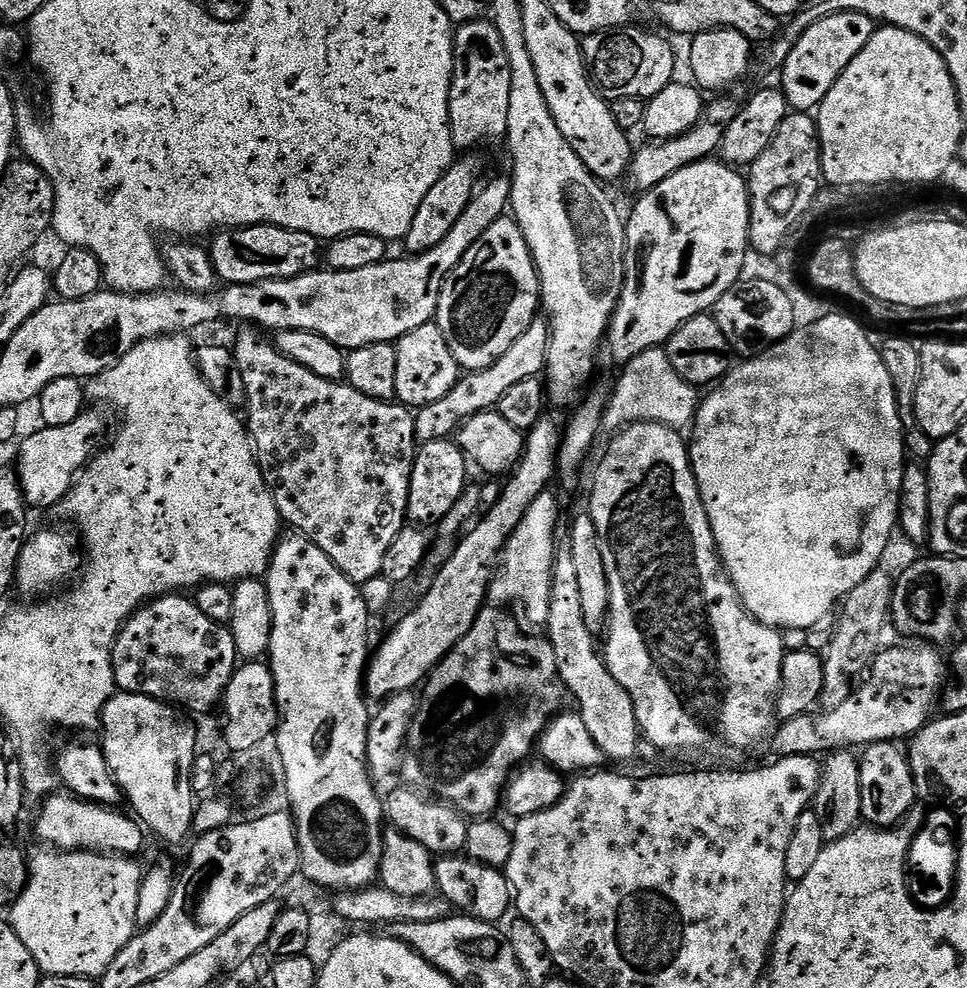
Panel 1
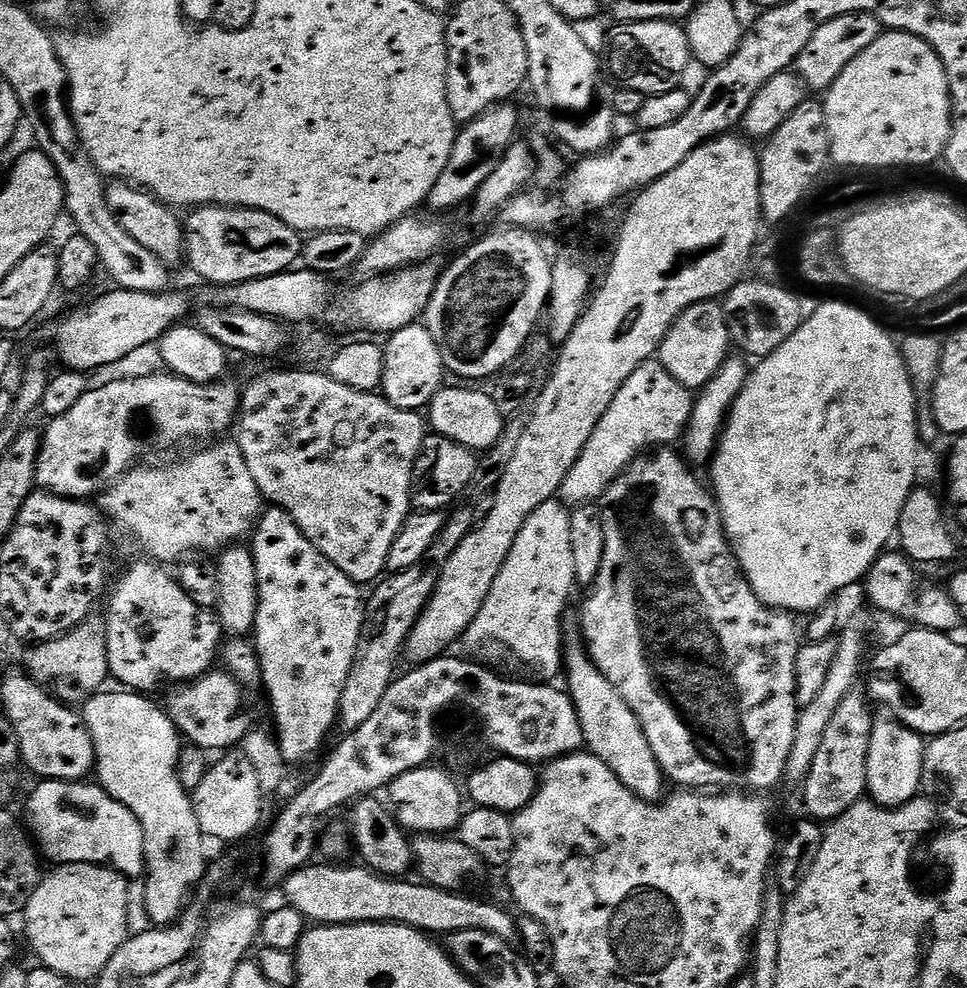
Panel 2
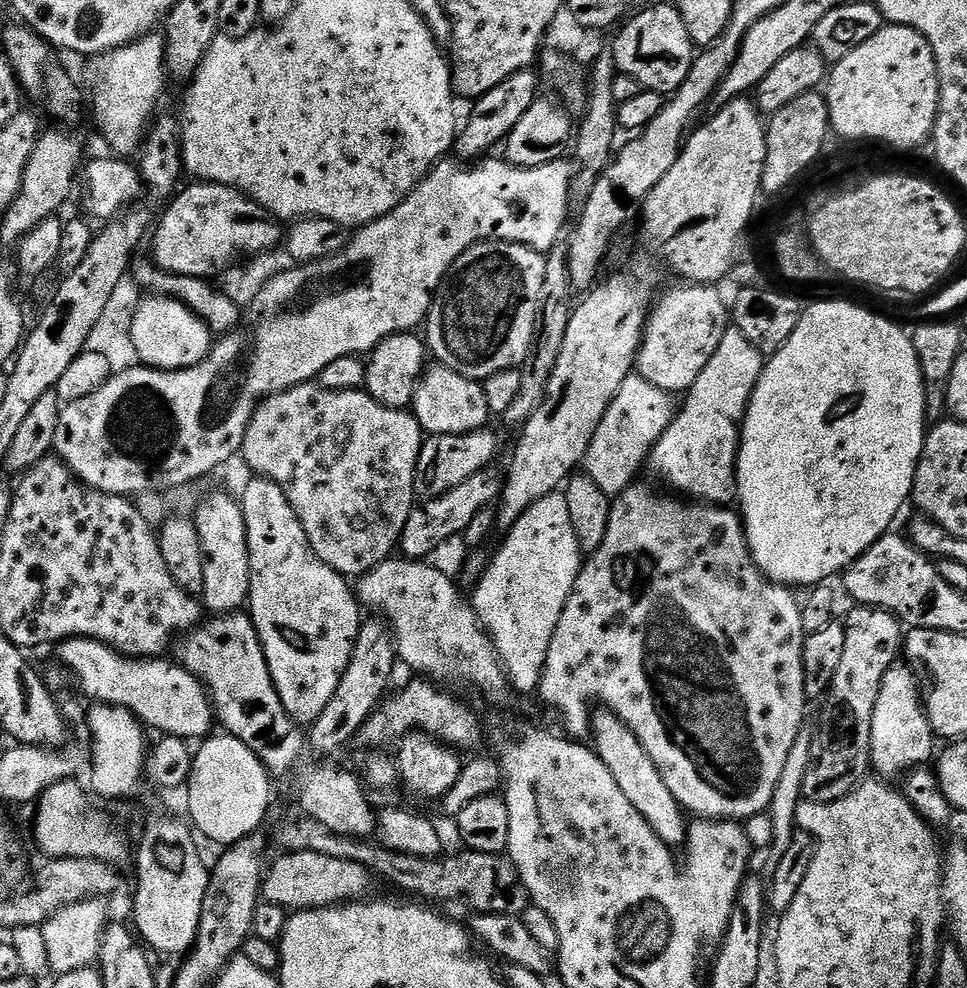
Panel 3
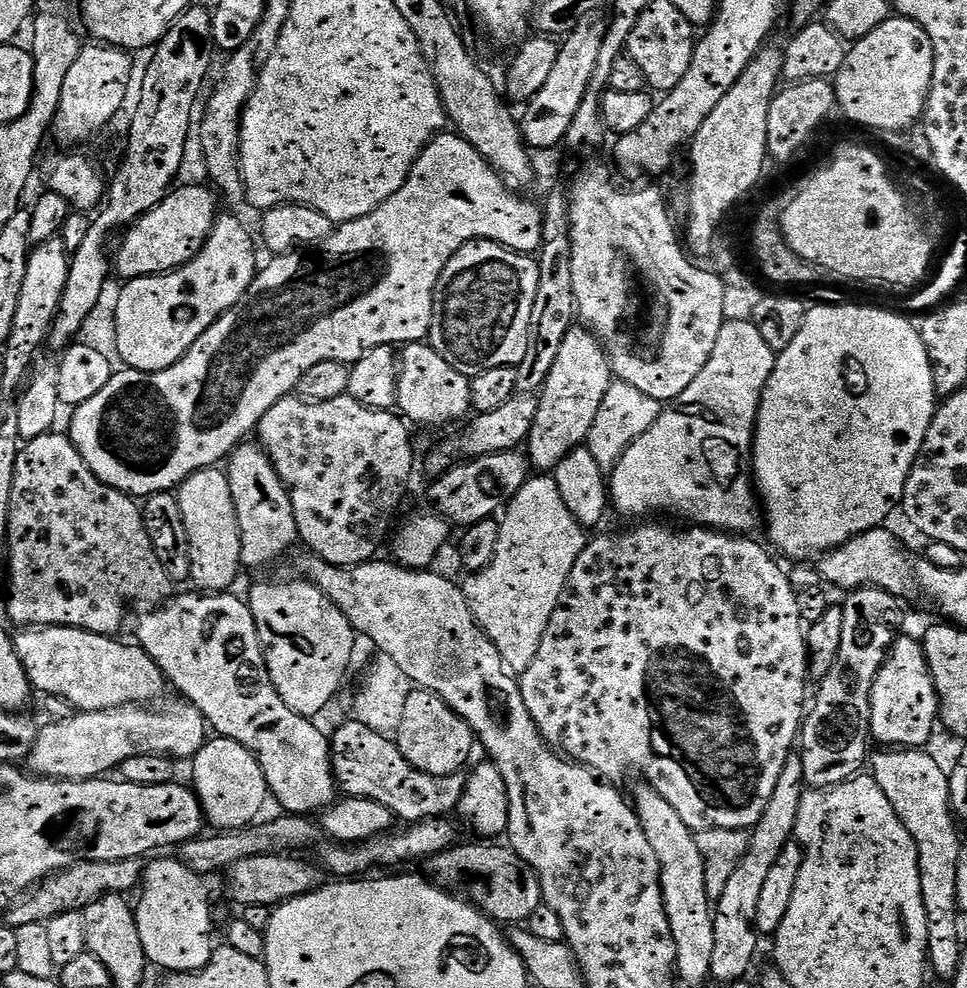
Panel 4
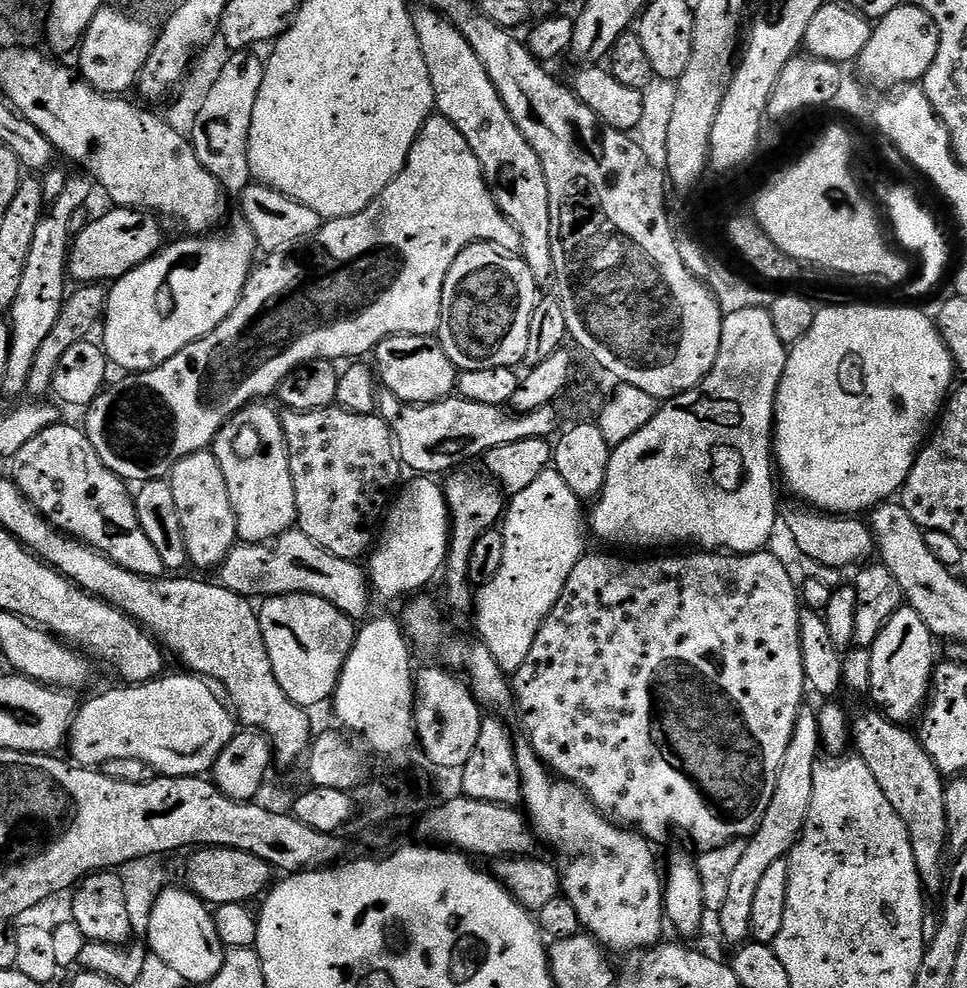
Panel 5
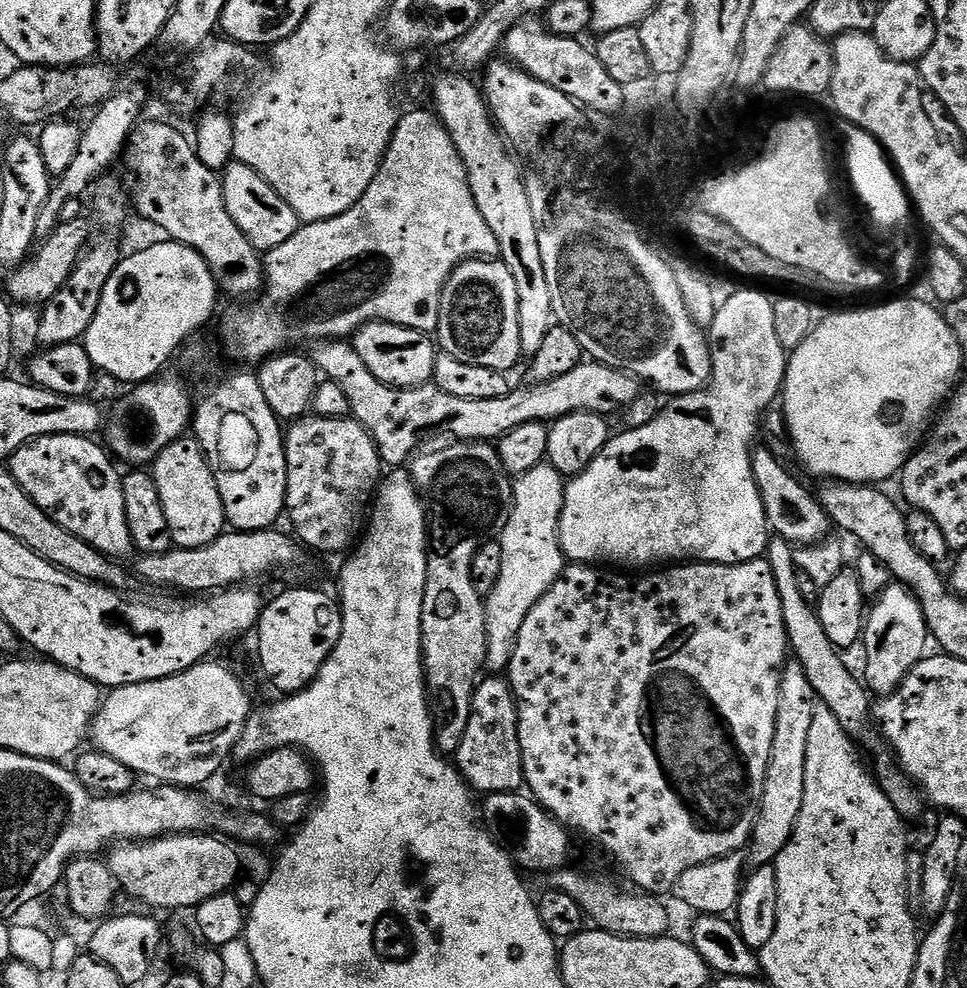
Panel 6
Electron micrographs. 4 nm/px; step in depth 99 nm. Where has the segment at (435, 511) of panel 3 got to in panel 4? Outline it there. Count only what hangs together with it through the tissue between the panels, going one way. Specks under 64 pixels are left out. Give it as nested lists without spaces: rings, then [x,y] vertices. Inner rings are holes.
[[[523,451],[486,454],[457,463],[446,475],[435,477],[431,481],[432,489],[429,490],[428,496],[432,499],[431,507],[443,516],[449,525],[460,524],[461,529],[466,529],[471,524],[495,517],[516,497],[518,490],[522,490],[528,479],[530,461]]]

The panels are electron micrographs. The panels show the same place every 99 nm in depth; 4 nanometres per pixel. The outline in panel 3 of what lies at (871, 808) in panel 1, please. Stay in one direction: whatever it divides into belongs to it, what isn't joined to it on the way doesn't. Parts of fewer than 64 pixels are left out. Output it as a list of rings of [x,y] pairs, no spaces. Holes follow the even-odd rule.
[[[903,663],[893,664],[886,670],[882,690],[878,690],[878,698],[874,702],[874,718],[870,726],[871,771],[880,778],[903,777],[912,769],[927,765],[933,759],[937,751],[936,743],[938,740],[924,712],[916,676]]]

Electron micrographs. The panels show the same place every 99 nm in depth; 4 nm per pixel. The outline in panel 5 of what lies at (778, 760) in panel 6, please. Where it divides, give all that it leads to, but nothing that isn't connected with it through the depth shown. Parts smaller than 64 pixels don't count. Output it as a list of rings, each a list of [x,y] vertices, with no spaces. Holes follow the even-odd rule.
[[[804,706],[800,709],[794,734],[790,738],[790,746],[786,746],[786,758],[782,758],[782,766],[778,770],[778,782],[774,786],[770,806],[766,806],[766,814],[762,814],[762,822],[756,831],[747,837],[745,854],[739,859],[738,866],[731,875],[726,902],[718,911],[720,932],[732,943],[732,946],[739,946],[749,939],[752,930],[750,913],[754,911],[754,893],[762,883],[767,868],[774,862],[785,859],[791,853],[792,847],[800,839],[800,833],[804,830],[810,798],[814,794],[814,766],[822,752],[818,712],[815,707],[813,709],[808,707]]]

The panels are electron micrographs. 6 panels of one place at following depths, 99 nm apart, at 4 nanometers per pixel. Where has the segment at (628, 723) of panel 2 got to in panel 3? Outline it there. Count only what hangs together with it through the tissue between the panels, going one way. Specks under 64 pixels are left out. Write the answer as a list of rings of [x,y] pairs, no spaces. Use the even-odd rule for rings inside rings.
[[[607,710],[596,711],[590,716],[590,740],[602,762],[606,762],[606,770],[614,774],[614,782],[618,782],[622,794],[626,794],[634,810],[638,810],[638,814],[646,818],[650,830],[654,830],[654,834],[658,834],[658,838],[662,838],[664,844],[683,845],[686,840],[686,813],[674,798],[674,794],[670,794],[666,782],[662,782],[662,774],[658,774],[658,766],[652,761],[650,754],[646,754],[646,750],[626,726],[626,722],[622,722],[622,718]]]

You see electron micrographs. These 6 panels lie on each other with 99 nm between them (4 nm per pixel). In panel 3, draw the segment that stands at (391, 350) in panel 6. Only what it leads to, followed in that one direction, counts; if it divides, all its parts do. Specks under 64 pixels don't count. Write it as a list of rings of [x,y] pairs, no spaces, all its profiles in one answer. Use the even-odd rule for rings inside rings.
[[[443,366],[429,367],[416,388],[410,411],[428,436],[478,432],[490,419],[481,381],[471,380]]]

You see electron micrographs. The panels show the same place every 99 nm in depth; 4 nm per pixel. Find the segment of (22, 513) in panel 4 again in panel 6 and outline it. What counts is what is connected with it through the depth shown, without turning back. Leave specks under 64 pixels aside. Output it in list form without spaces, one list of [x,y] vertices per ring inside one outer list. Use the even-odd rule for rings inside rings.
[[[39,436],[19,448],[10,457],[10,471],[15,480],[20,483],[22,490],[30,494],[30,498],[54,522],[58,522],[70,534],[90,542],[103,556],[121,558],[134,552],[134,543],[130,534],[130,526],[126,518],[126,498],[124,497],[124,481],[122,472],[115,468],[113,457],[103,447],[95,444],[95,439],[86,436]]]

